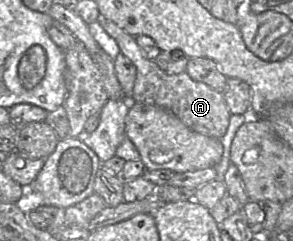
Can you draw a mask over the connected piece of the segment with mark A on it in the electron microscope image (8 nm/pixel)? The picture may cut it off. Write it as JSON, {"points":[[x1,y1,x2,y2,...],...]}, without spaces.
{"points":[[100,18,97,22,117,42,121,54,129,58,137,69,132,94,133,101,164,108,180,119,189,129,203,135,218,139,225,135,231,113,220,92,203,82,193,80,186,72,167,74,154,60,145,57,135,38,125,30,105,18]]}

